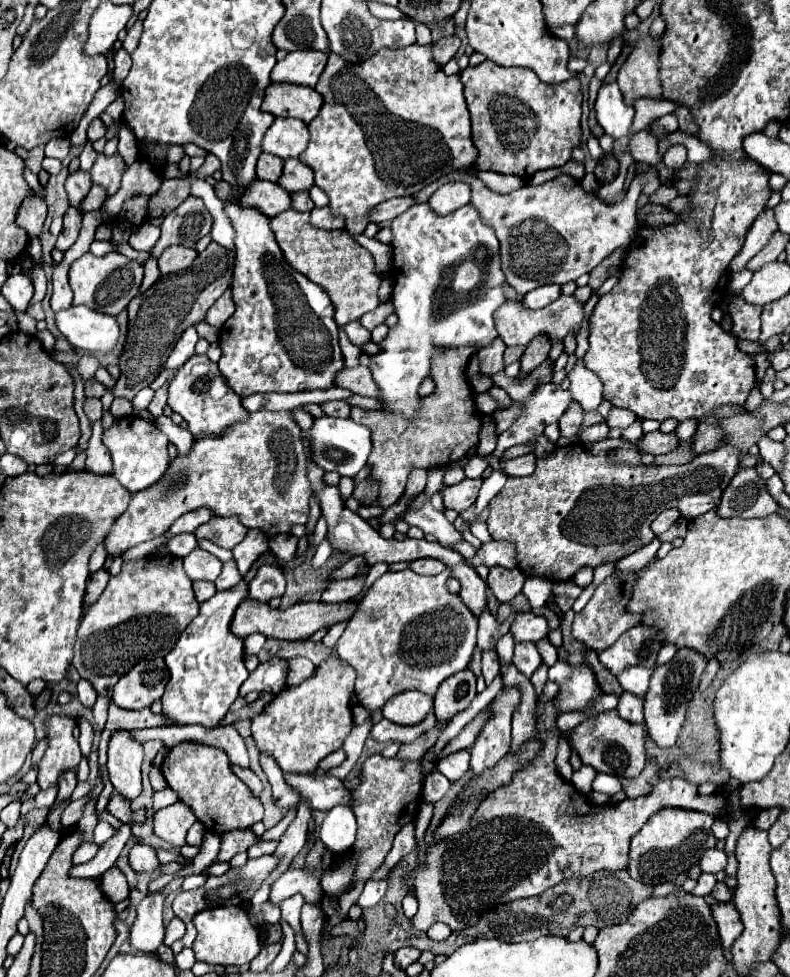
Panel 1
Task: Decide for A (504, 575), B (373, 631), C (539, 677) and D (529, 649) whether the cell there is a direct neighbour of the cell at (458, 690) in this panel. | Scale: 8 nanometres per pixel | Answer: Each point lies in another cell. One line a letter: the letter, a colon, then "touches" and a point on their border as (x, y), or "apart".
A: apart
B: touches (448, 678)
C: apart
D: apart

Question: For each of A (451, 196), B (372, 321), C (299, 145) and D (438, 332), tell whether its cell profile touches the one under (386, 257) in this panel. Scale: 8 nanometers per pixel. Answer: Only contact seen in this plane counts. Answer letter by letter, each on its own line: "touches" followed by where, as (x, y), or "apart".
A: apart
B: apart
C: apart
D: touches (392, 259)

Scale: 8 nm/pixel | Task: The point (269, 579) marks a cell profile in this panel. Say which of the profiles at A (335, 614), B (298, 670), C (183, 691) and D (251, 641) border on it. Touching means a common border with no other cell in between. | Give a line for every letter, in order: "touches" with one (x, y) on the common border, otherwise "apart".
A: touches (257, 600)
B: apart
C: touches (248, 588)
D: apart

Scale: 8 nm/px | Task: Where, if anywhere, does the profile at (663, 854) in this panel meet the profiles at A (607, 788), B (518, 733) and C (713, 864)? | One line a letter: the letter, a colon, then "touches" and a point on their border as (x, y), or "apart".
A: apart
B: touches (653, 814)
C: touches (703, 853)

